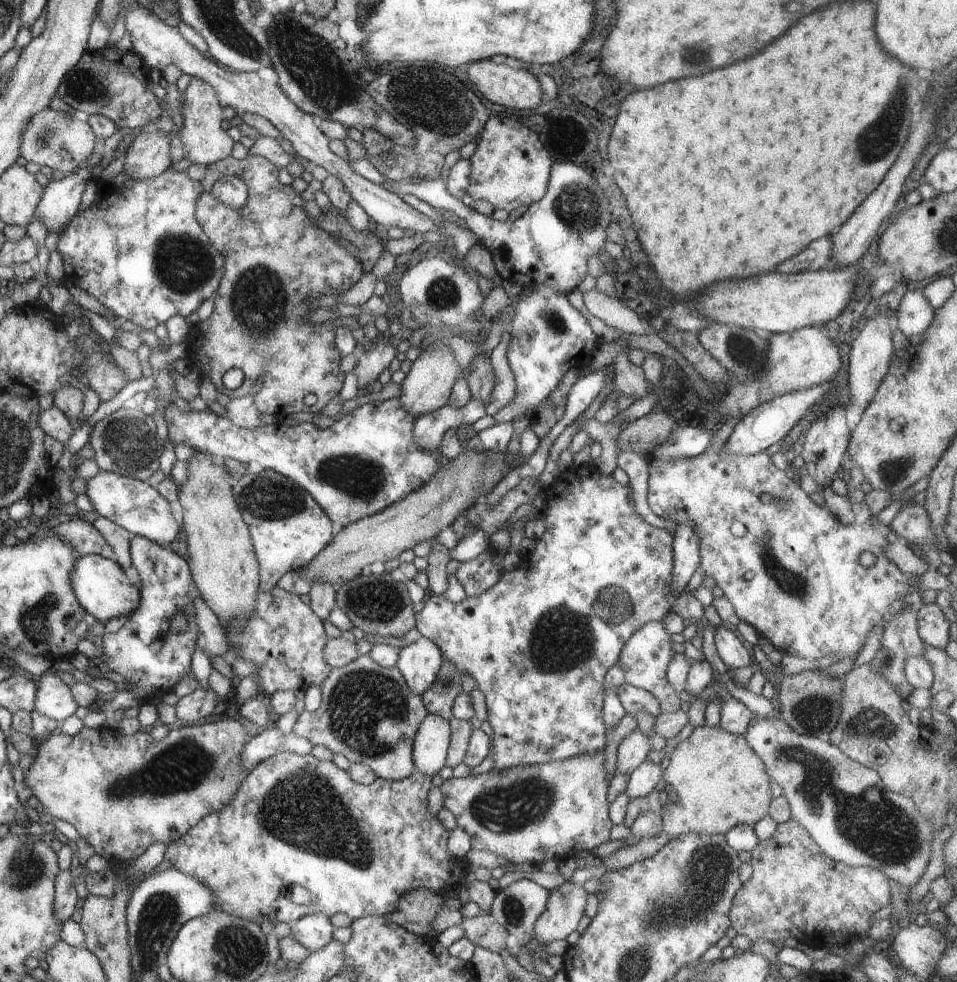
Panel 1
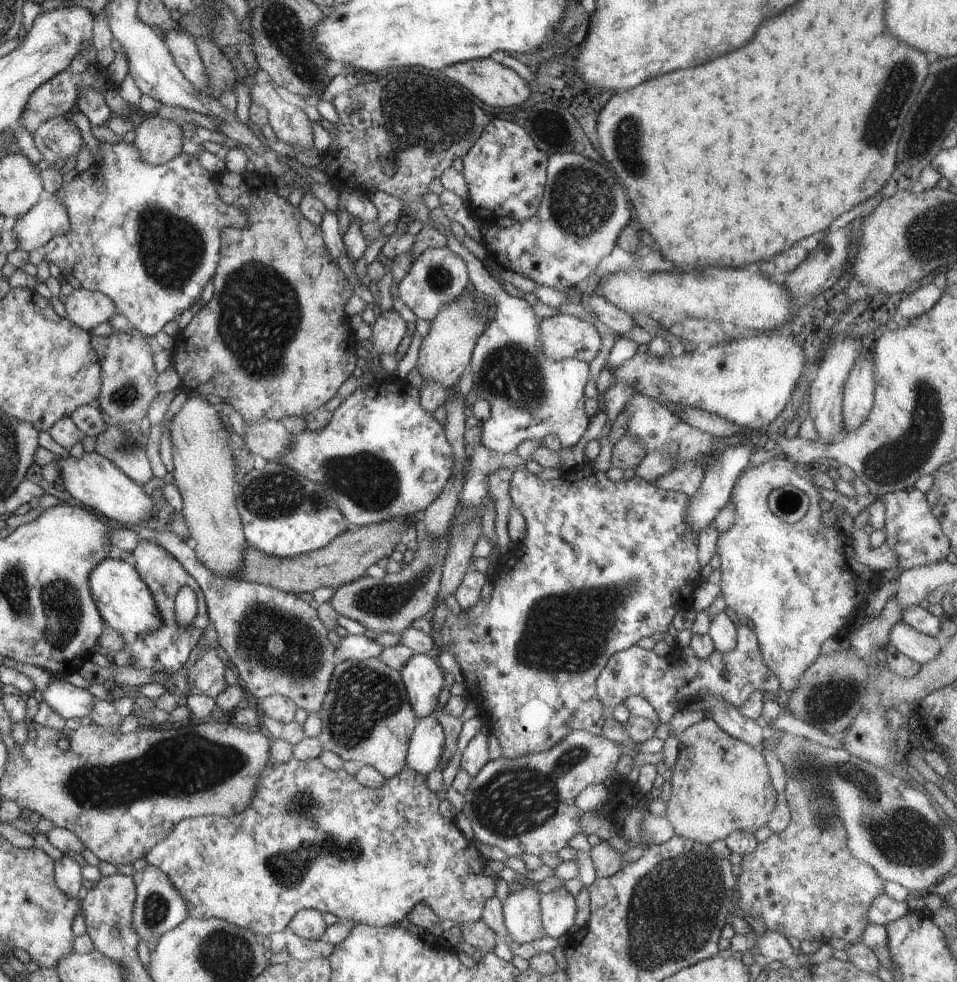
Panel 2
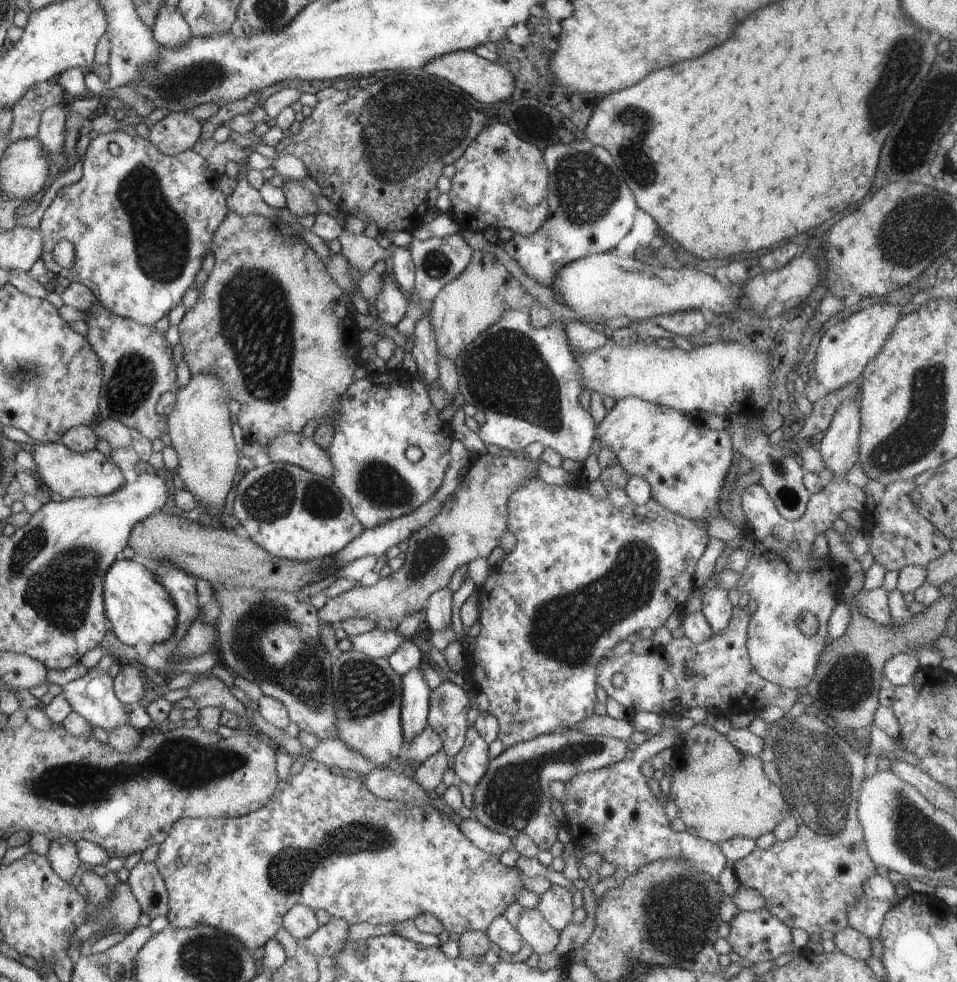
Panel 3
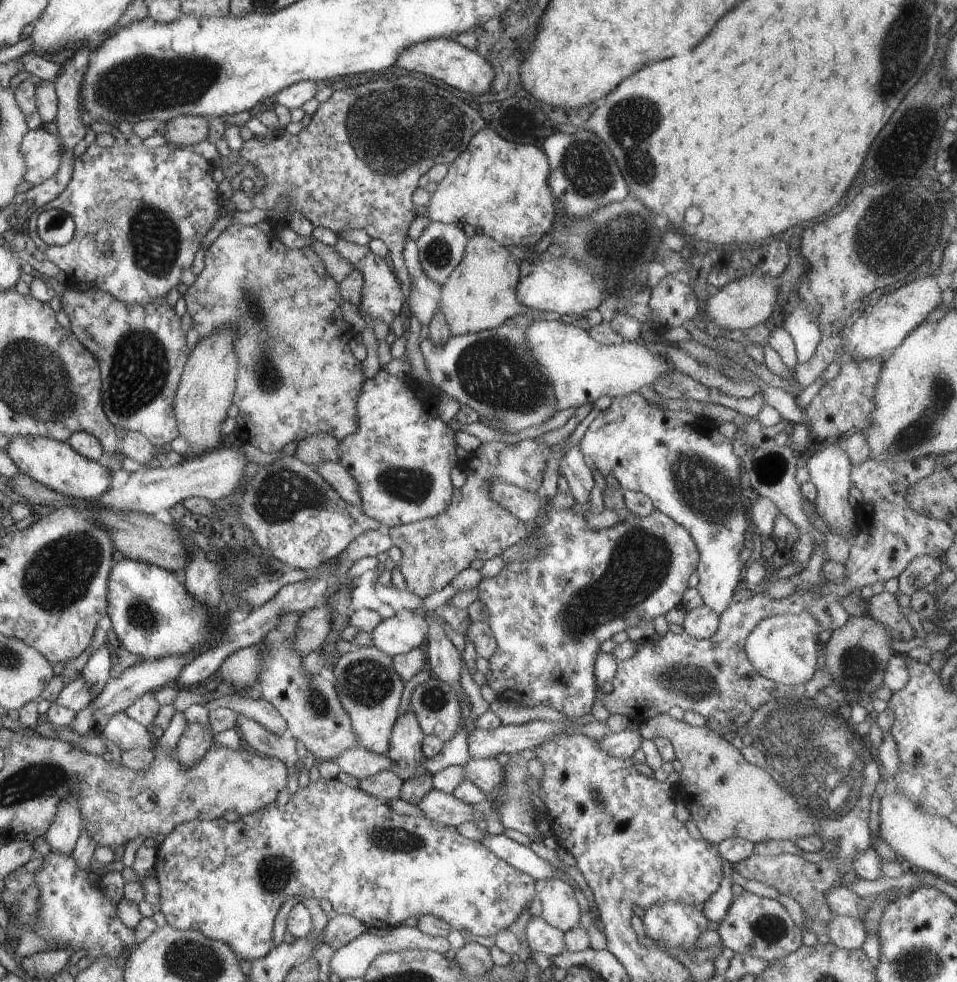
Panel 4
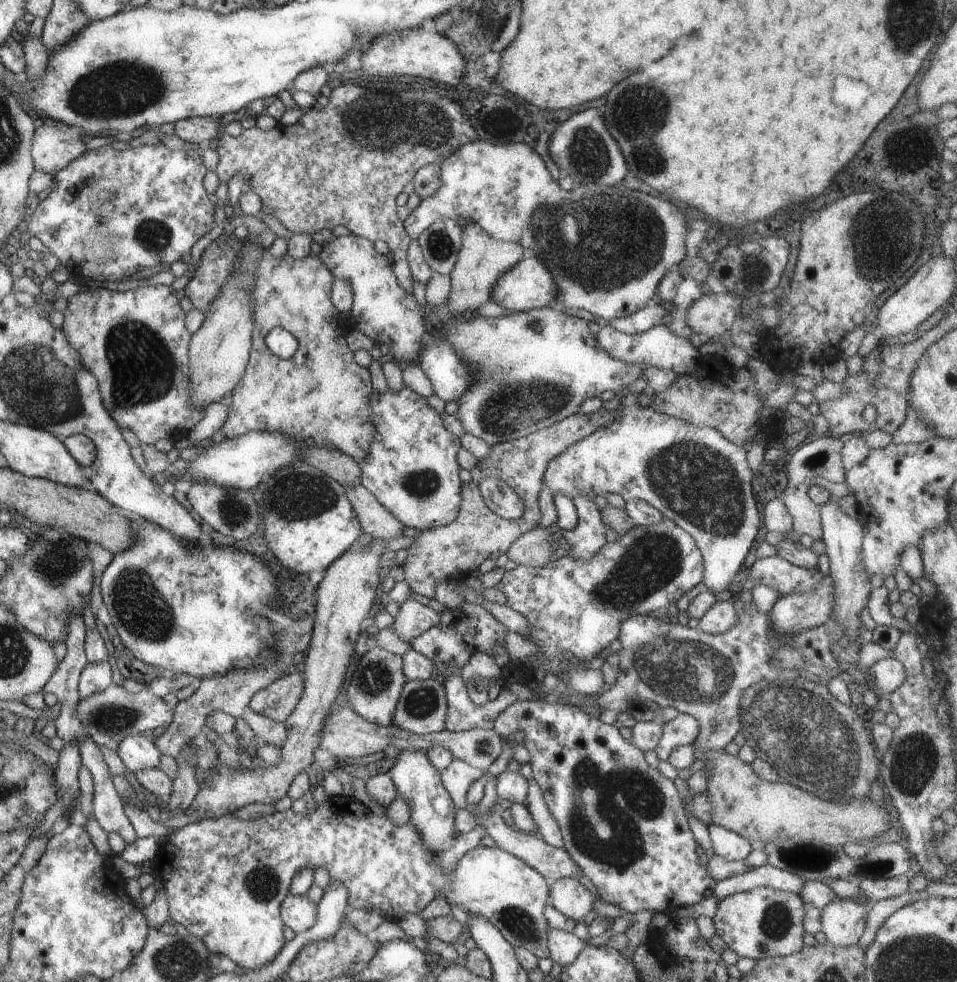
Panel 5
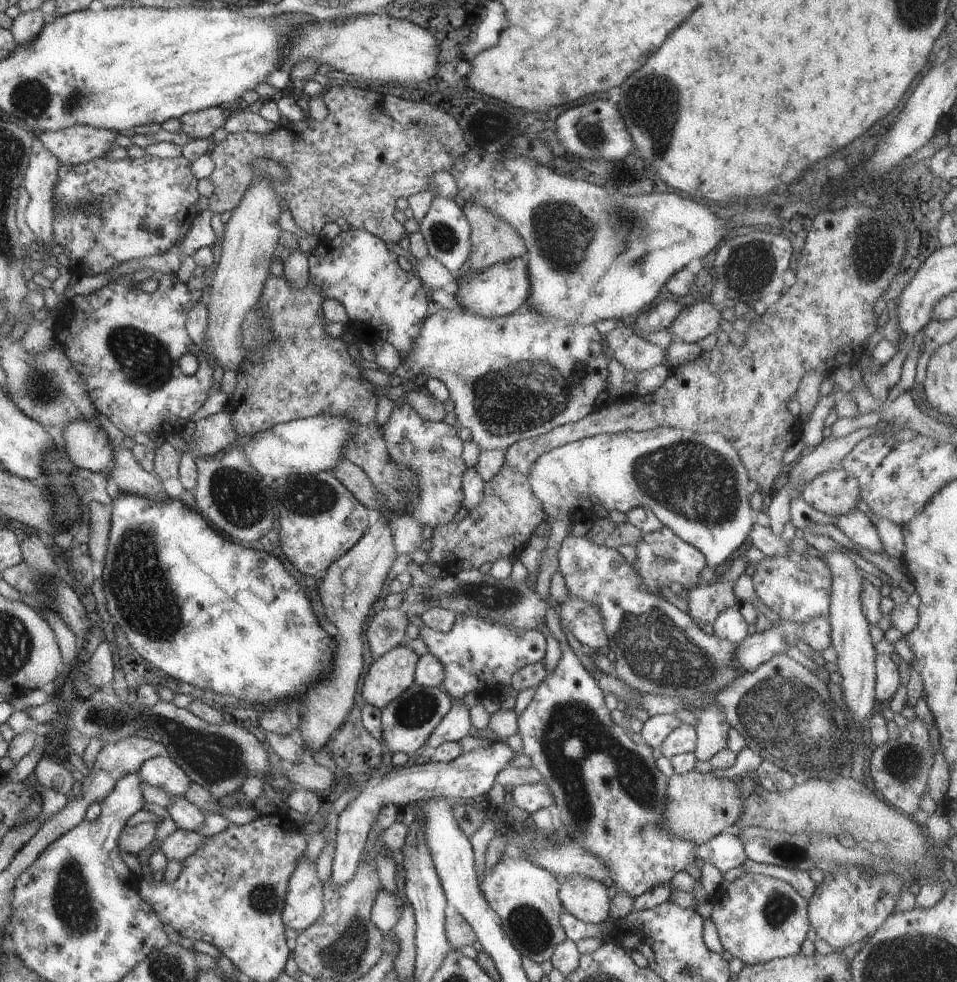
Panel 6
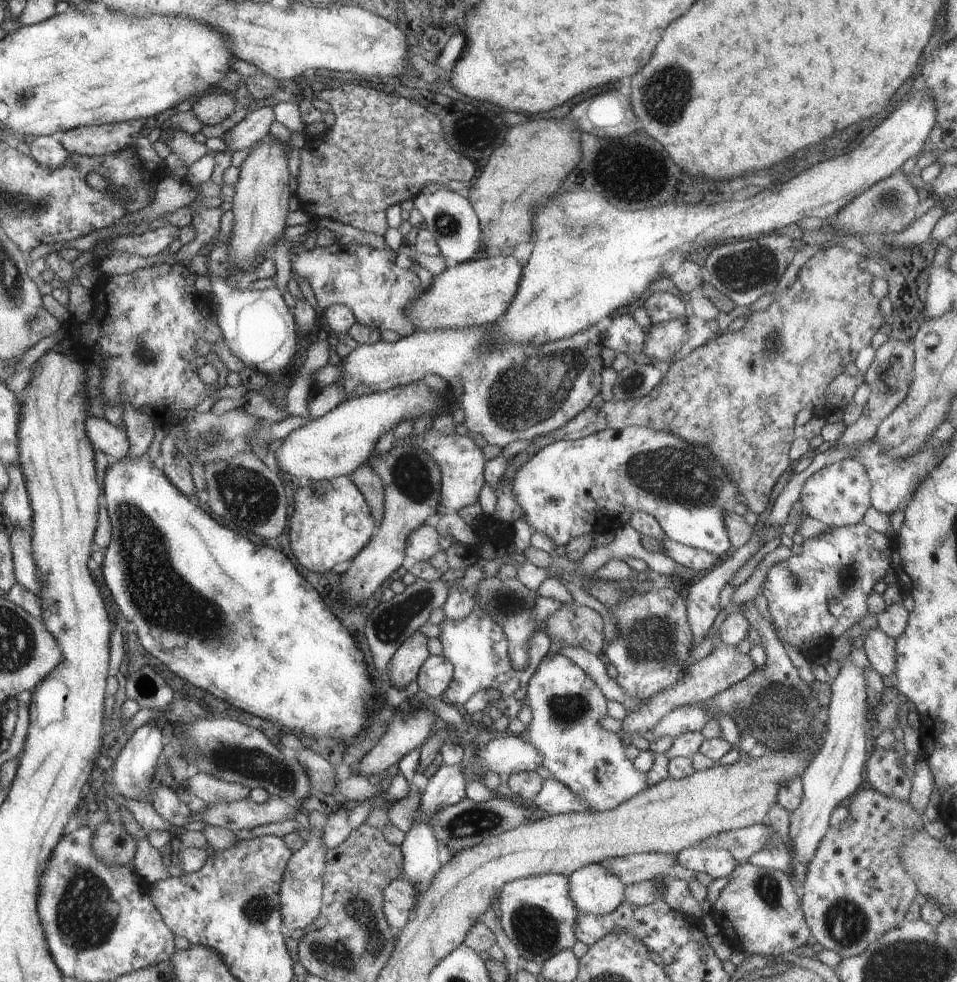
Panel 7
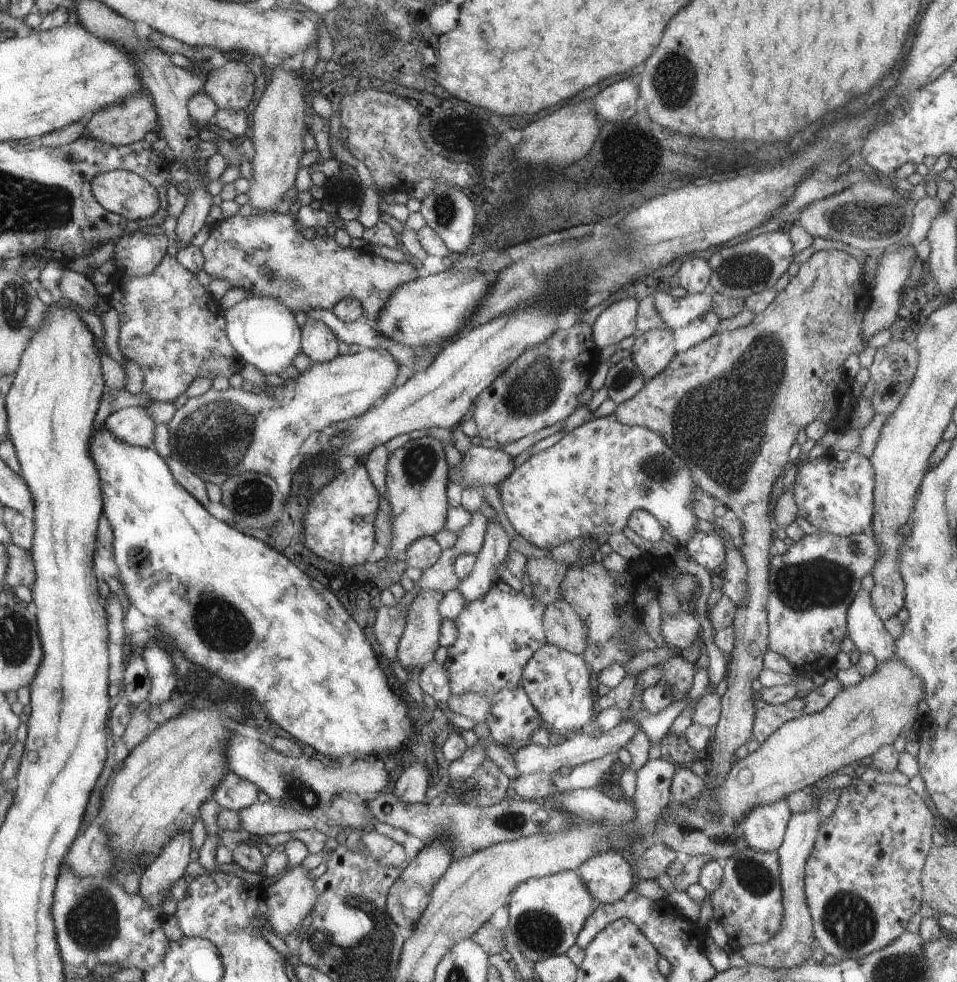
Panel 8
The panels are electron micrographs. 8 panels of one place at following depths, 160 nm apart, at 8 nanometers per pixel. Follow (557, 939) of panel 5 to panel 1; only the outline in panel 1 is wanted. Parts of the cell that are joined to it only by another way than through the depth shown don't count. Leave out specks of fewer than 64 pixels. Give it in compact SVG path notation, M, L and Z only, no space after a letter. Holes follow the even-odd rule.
M528 879L516 880L506 888L496 890L490 913L509 932L512 943L518 945L528 943L529 946L533 943L531 933L535 922L544 912L549 894L550 890L544 889L533 881Z

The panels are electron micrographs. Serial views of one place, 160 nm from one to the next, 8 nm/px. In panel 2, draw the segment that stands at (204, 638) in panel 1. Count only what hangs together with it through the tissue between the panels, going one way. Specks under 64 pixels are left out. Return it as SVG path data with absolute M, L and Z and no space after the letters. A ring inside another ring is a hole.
M216 649L204 655L187 668L189 694L204 694L215 698L229 686L224 679L228 665L218 658Z

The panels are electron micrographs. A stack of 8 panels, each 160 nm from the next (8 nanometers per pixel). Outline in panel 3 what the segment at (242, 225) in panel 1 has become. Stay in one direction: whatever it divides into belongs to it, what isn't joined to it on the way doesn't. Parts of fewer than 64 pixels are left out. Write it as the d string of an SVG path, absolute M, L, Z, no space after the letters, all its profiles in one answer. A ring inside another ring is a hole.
M231 213L217 229L213 245L214 266L212 266L212 272L208 274L204 290L199 295L194 307L186 311L184 318L177 325L180 332L180 346L184 352L183 358L190 368L192 376L202 374L202 372L216 374L224 382L229 396L240 403L237 430L241 435L241 440L246 443L258 443L266 447L266 444L270 444L272 440L277 439L284 432L301 433L308 422L323 422L333 425L334 418L338 416L340 400L342 400L344 392L350 388L350 384L355 382L354 371L360 366L359 353L362 350L360 345L361 329L346 307L342 288L339 288L338 284L334 282L334 278L328 274L325 264L308 246L301 236L301 232L278 218L264 217L258 214L241 216L237 213Z

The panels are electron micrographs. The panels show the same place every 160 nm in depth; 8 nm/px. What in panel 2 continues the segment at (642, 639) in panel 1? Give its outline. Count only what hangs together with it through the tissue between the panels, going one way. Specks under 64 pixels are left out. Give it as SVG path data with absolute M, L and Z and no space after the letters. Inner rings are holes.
M748 625L737 626L737 643L730 652L714 651L707 659L700 658L692 649L675 649L665 656L659 656L655 651L640 648L637 644L613 654L607 665L600 671L597 678L597 695L602 704L614 708L632 696L647 700L657 712L659 722L668 723L673 714L678 711L678 704L691 696L717 698L729 705L740 707L755 690L762 692L778 692L781 687L779 678L766 666L758 646L756 633Z

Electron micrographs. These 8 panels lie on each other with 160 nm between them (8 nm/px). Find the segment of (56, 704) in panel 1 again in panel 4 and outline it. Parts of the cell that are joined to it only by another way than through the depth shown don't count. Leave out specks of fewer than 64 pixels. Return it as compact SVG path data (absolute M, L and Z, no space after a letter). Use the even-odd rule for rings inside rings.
M106 646L98 648L90 656L90 660L86 662L86 666L82 670L82 678L88 682L88 686L92 690L92 700L96 700L98 694L110 682L110 668L112 668L112 654L110 654ZM125 711L116 712L108 718L108 724L104 726L102 734L106 740L114 742L121 750L128 748L144 748L144 750L154 750L154 736L151 728L138 724L132 720Z

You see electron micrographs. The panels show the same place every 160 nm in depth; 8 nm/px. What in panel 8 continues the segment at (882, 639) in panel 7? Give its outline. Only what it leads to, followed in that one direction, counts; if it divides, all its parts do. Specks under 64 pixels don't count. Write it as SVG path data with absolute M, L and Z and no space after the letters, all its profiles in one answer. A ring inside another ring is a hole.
M860 589L847 610L847 636L860 653L868 653L878 662L895 654L895 638L885 629L883 620L875 613L871 596Z

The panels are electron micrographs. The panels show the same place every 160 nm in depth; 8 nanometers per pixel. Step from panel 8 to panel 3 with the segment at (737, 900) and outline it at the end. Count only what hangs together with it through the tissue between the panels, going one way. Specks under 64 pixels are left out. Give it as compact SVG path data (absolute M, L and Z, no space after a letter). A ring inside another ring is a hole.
M768 910L758 911L738 911L734 919L729 923L731 932L725 938L728 941L732 952L736 952L743 960L753 962L754 965L758 962L774 961L786 954L796 952L792 943L792 930L782 923L782 920L772 916Z

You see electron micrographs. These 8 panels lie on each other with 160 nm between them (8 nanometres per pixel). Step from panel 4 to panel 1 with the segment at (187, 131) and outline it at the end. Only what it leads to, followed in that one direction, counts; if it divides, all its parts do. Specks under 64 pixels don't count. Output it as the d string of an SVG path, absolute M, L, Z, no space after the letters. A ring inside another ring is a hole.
M161 127L152 132L140 131L127 146L124 168L129 177L148 179L161 175L173 164L170 156L170 138Z

